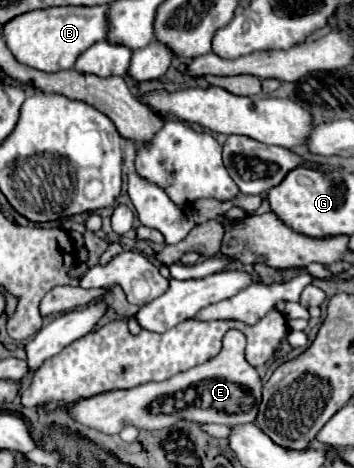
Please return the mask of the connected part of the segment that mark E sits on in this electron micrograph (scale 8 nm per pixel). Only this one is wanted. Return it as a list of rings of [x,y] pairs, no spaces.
[[[230,328],[224,334],[222,350],[212,360],[184,370],[164,382],[148,382],[130,390],[112,390],[80,400],[68,414],[84,426],[104,434],[118,434],[128,424],[146,430],[162,430],[176,424],[176,420],[192,420],[198,424],[216,422],[226,426],[254,422],[262,396],[262,384],[258,372],[244,358],[244,346],[246,336],[238,328]]]

